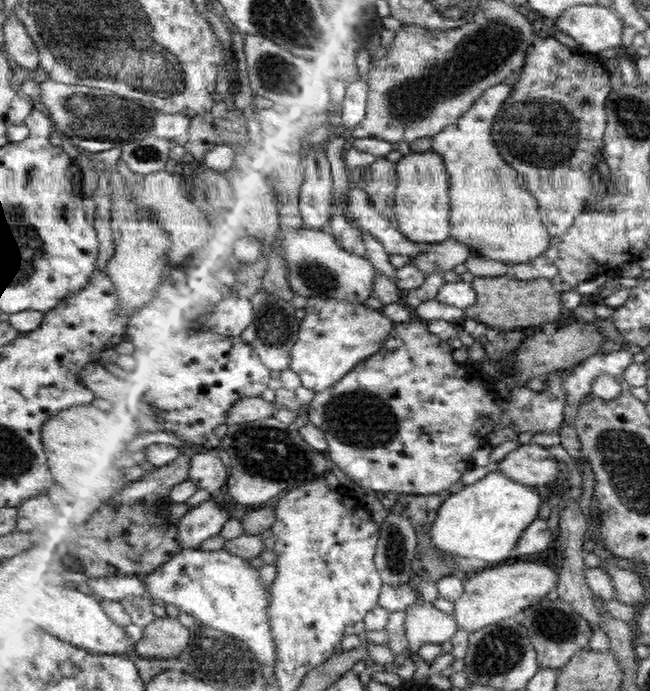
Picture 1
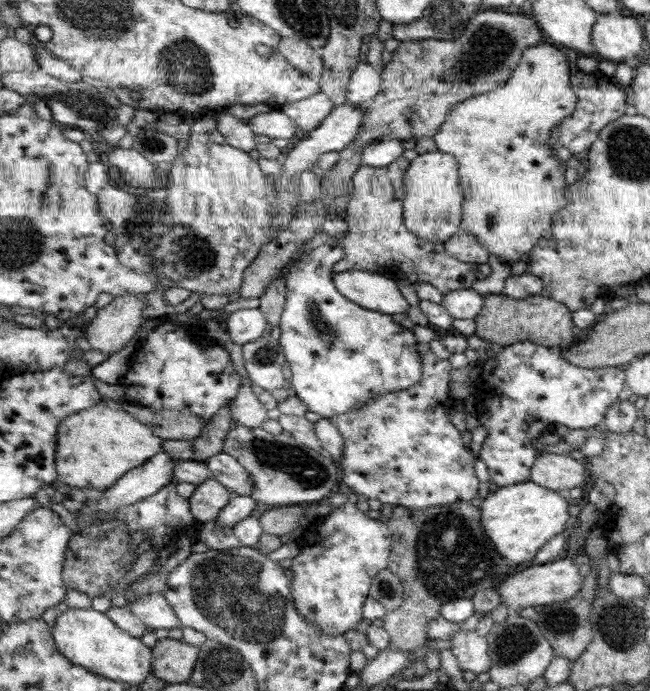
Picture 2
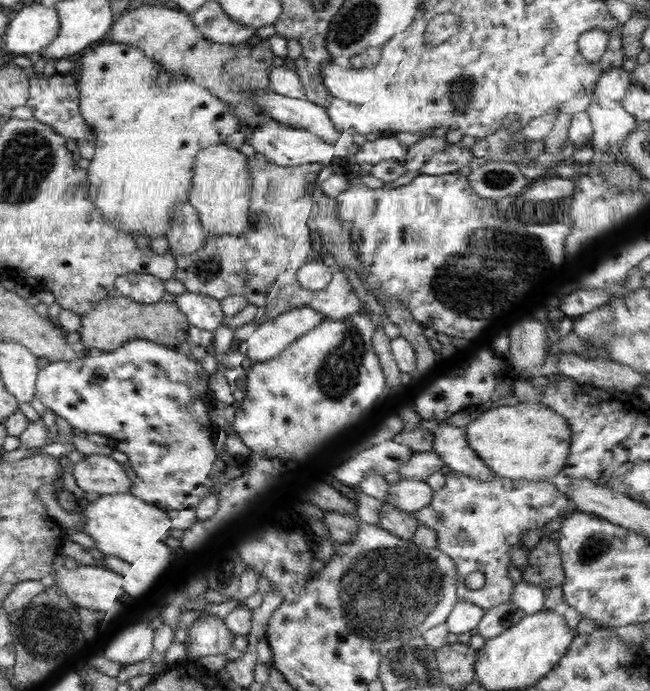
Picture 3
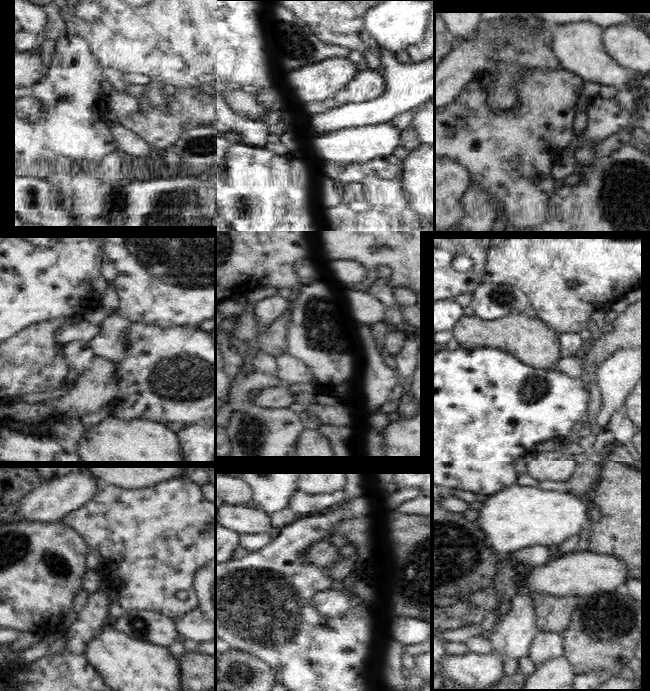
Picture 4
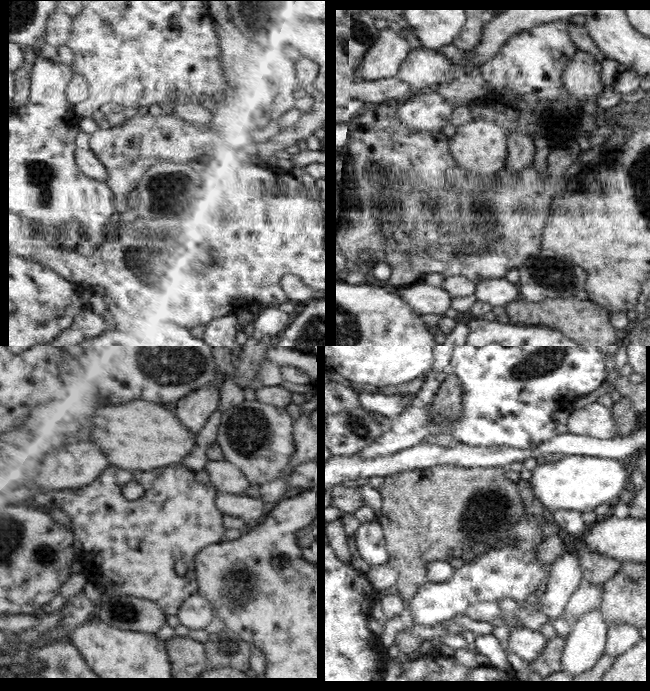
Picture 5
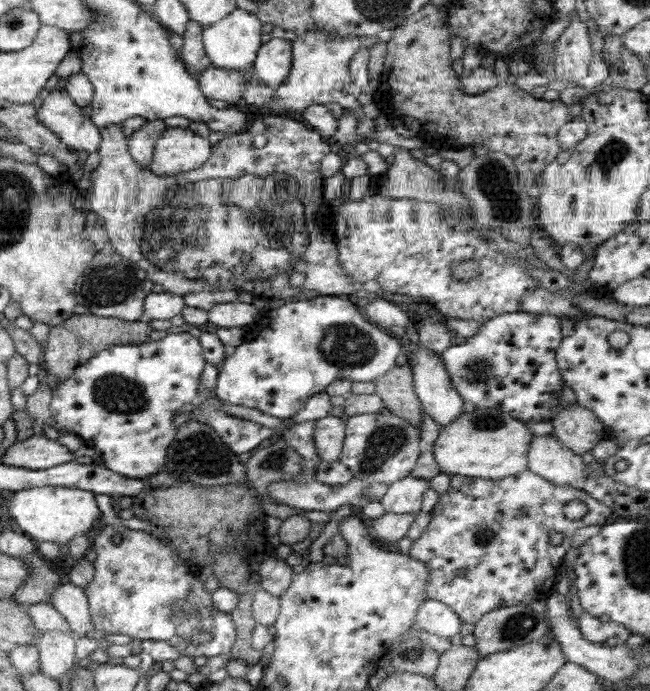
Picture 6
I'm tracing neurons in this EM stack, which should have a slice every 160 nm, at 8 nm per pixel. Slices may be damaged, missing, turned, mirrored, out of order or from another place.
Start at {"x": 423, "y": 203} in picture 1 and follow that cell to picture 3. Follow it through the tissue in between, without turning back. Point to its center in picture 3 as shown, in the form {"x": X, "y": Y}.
{"x": 220, "y": 179}

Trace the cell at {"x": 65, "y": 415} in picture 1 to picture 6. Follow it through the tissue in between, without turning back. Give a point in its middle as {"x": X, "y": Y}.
{"x": 488, "y": 444}

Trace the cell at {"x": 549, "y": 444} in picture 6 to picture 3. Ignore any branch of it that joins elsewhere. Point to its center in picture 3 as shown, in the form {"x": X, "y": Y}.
{"x": 589, "y": 497}

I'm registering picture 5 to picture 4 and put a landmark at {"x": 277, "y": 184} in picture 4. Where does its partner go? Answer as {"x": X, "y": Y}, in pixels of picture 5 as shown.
{"x": 259, "y": 191}

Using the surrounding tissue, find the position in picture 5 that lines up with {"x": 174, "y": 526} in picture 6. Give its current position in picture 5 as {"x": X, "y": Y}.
{"x": 476, "y": 493}

